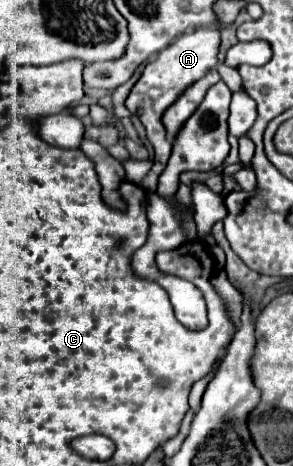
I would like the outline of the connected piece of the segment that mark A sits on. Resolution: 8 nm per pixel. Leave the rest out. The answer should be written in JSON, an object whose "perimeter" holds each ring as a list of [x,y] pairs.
{"perimeter":[[[212,24],[208,28],[200,28],[200,30],[194,30],[192,34],[180,36],[172,46],[162,50],[156,60],[146,64],[140,80],[134,84],[134,88],[130,90],[130,96],[126,98],[126,108],[130,110],[130,114],[140,118],[140,122],[144,124],[144,128],[148,132],[148,140],[154,146],[155,156],[152,170],[141,182],[141,186],[148,190],[148,193],[156,191],[160,170],[166,168],[168,158],[170,158],[170,148],[172,148],[172,144],[166,140],[166,132],[162,126],[164,110],[188,86],[192,86],[196,80],[200,80],[212,68],[218,68],[218,72],[222,74],[222,80],[230,86],[232,92],[236,92],[236,88],[242,88],[242,80],[240,80],[238,70],[230,70],[218,62],[218,48],[220,48],[220,24]]]}

